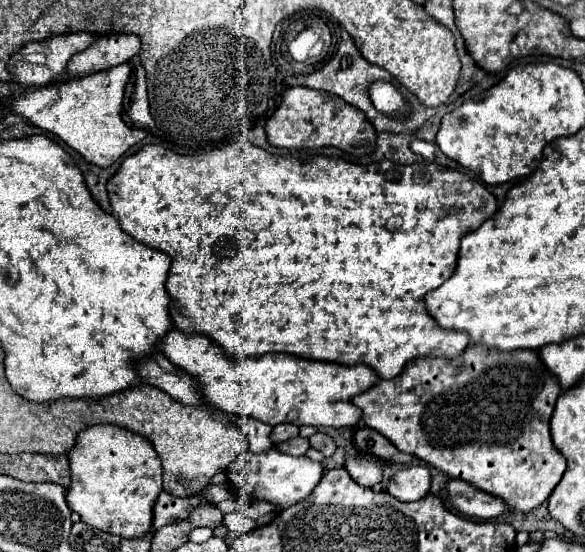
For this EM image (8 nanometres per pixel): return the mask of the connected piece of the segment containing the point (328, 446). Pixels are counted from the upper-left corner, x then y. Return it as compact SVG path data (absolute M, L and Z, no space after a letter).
M316 433L316 435L312 435L308 441L310 441L310 447L318 449L320 453L324 453L324 457L330 457L330 455L336 451L334 439L332 439L330 435L326 435L326 433Z

